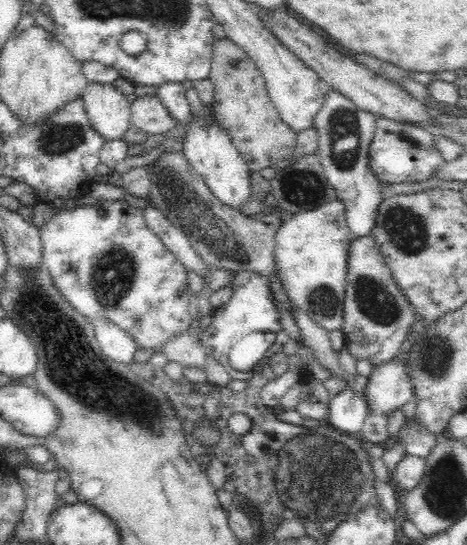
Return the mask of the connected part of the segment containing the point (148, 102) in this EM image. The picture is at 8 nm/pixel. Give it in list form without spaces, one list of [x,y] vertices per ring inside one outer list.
[[[153,95],[135,97],[130,104],[130,125],[135,125],[149,135],[165,133],[177,125],[177,120],[167,113],[163,103]]]

